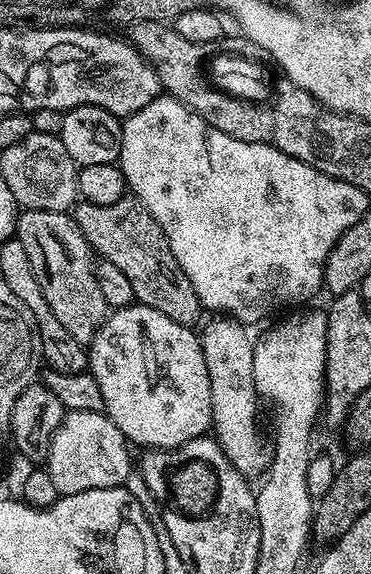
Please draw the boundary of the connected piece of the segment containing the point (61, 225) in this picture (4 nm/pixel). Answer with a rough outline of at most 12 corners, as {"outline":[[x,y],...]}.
{"outline":[[64,211],[16,237],[60,325],[90,344],[108,314],[91,240]]}

